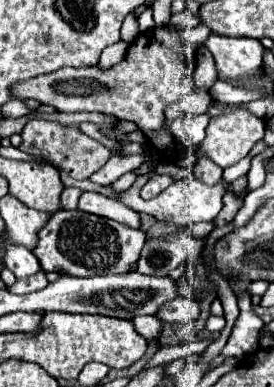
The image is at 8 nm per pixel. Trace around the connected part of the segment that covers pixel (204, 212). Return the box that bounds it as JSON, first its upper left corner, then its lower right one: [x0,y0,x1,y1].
[118,171,230,227]

